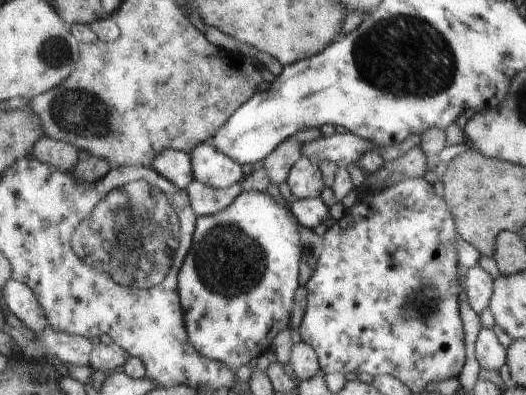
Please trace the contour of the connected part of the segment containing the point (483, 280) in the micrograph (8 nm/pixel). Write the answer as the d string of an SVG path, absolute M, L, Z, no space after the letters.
M479 265L469 268L465 274L465 294L469 305L478 315L489 307L493 282L493 278Z

